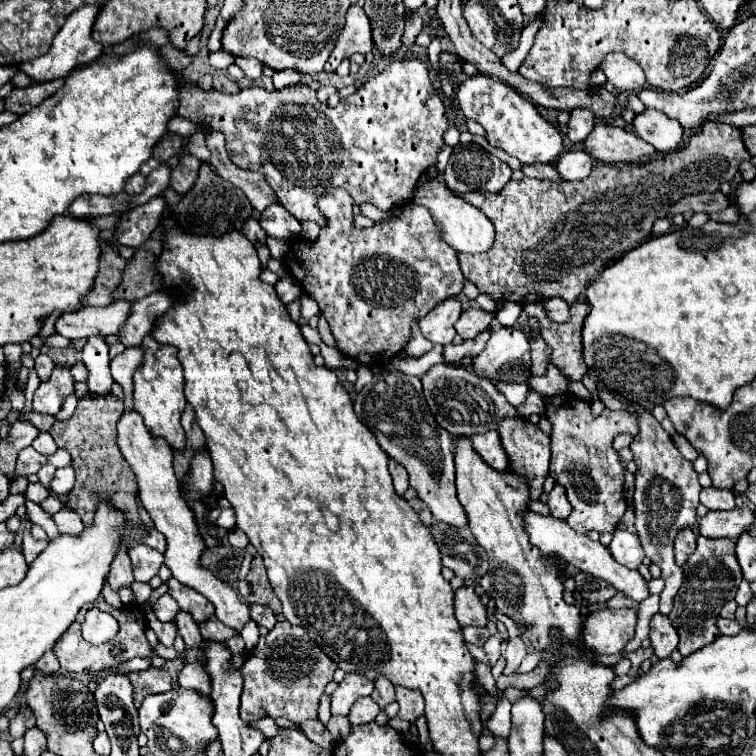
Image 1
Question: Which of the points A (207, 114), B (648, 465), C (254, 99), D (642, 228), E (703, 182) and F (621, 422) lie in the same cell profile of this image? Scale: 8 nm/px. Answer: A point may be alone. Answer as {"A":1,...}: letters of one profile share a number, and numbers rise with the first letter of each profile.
{"A":1,"B":2,"C":1,"D":3,"E":3,"F":4}

